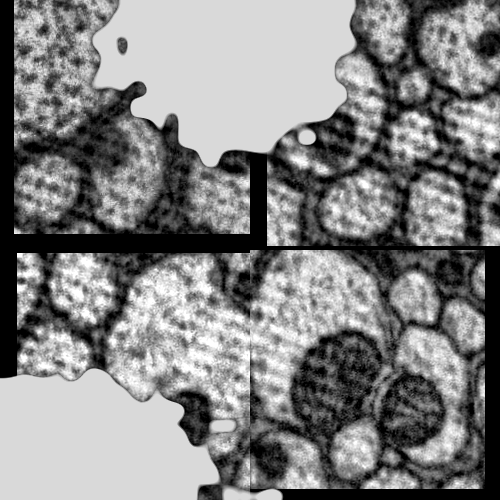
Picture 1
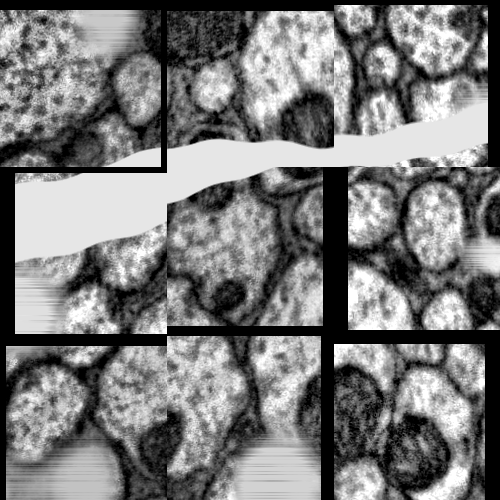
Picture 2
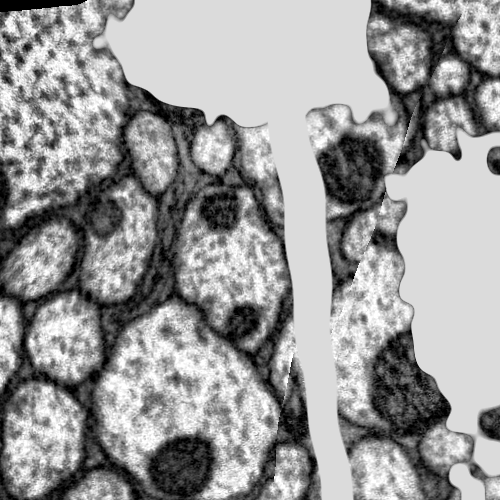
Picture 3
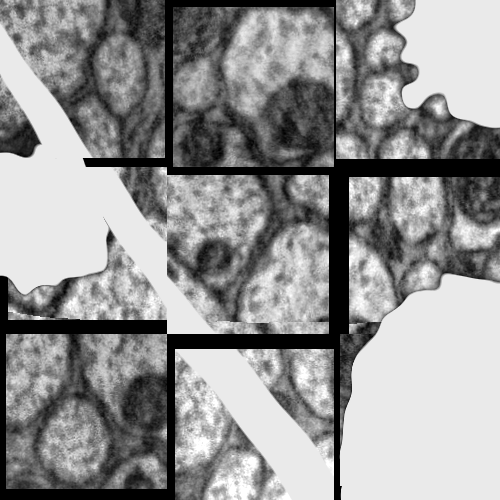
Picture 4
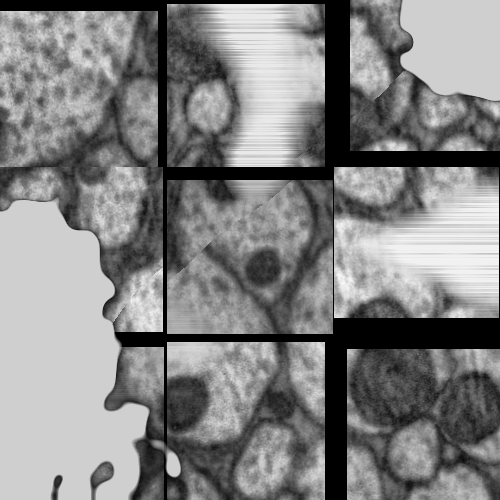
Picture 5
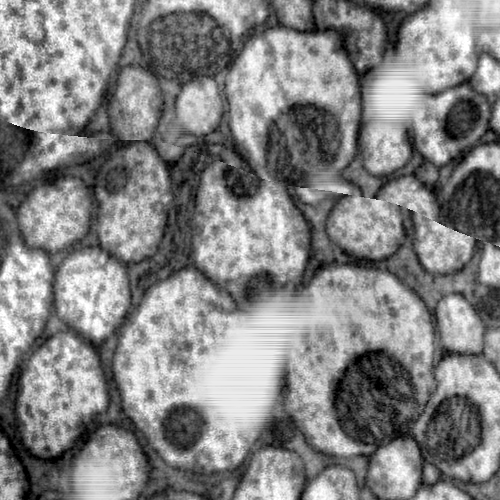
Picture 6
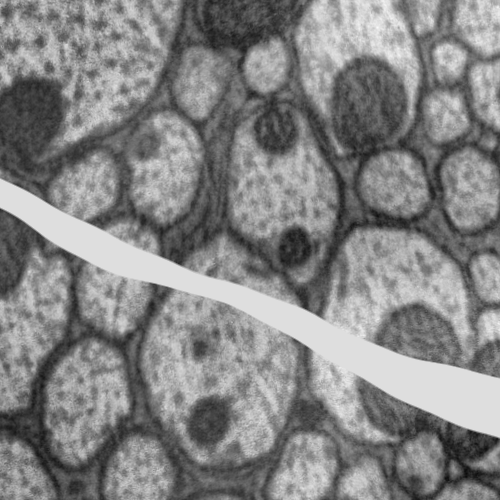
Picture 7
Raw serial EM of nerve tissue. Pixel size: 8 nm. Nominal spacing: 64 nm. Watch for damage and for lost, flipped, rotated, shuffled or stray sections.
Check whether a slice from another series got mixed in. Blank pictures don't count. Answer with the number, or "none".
none

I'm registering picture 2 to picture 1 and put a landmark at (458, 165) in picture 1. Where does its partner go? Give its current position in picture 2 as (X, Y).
(458, 176)

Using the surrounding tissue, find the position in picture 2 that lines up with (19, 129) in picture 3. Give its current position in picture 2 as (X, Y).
(9, 72)

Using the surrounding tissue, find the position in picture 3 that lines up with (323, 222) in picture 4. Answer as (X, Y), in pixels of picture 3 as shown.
(390, 243)

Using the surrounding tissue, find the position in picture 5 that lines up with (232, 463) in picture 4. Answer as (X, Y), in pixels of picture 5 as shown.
(263, 437)

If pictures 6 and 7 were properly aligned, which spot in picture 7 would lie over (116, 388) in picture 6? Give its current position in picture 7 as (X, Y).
(141, 388)

